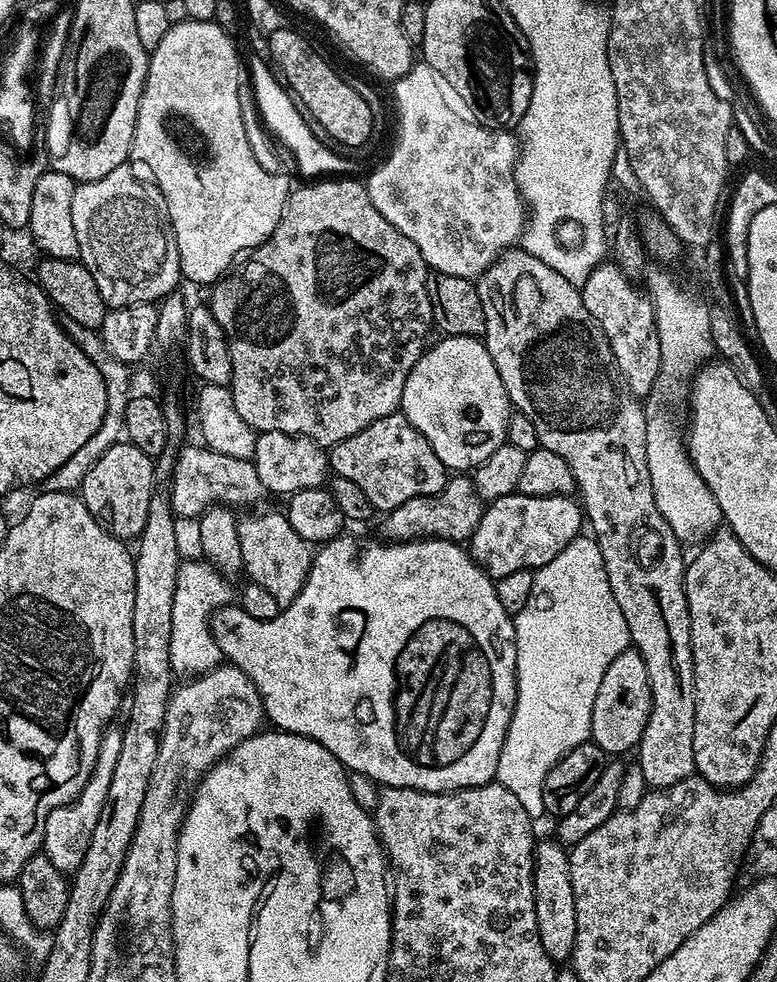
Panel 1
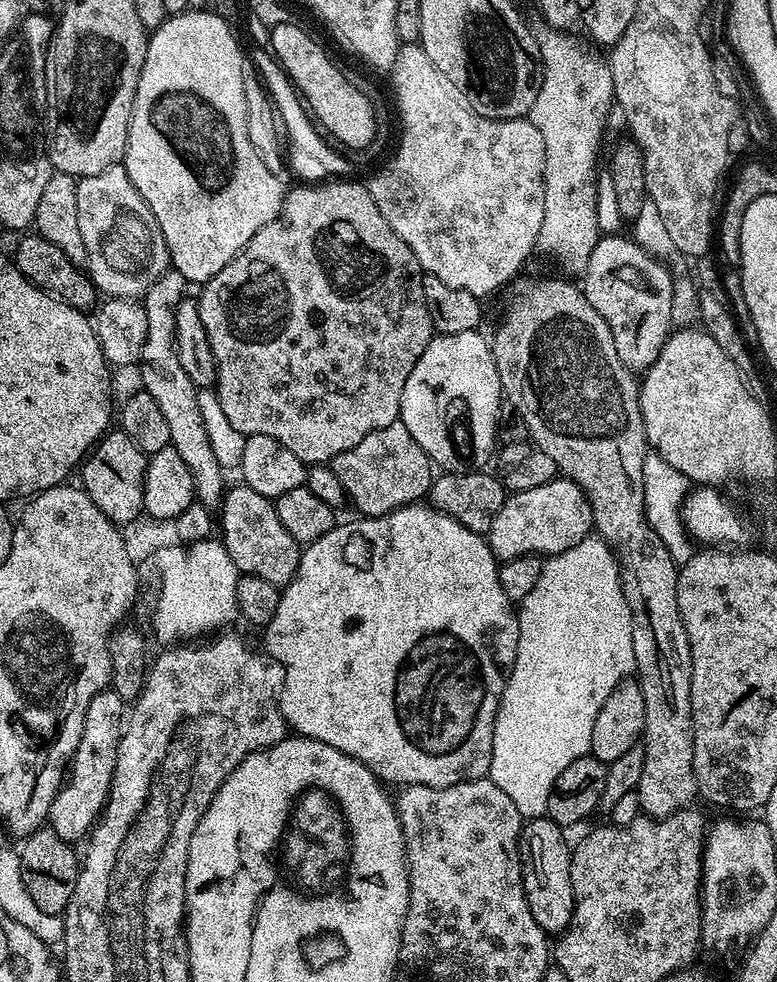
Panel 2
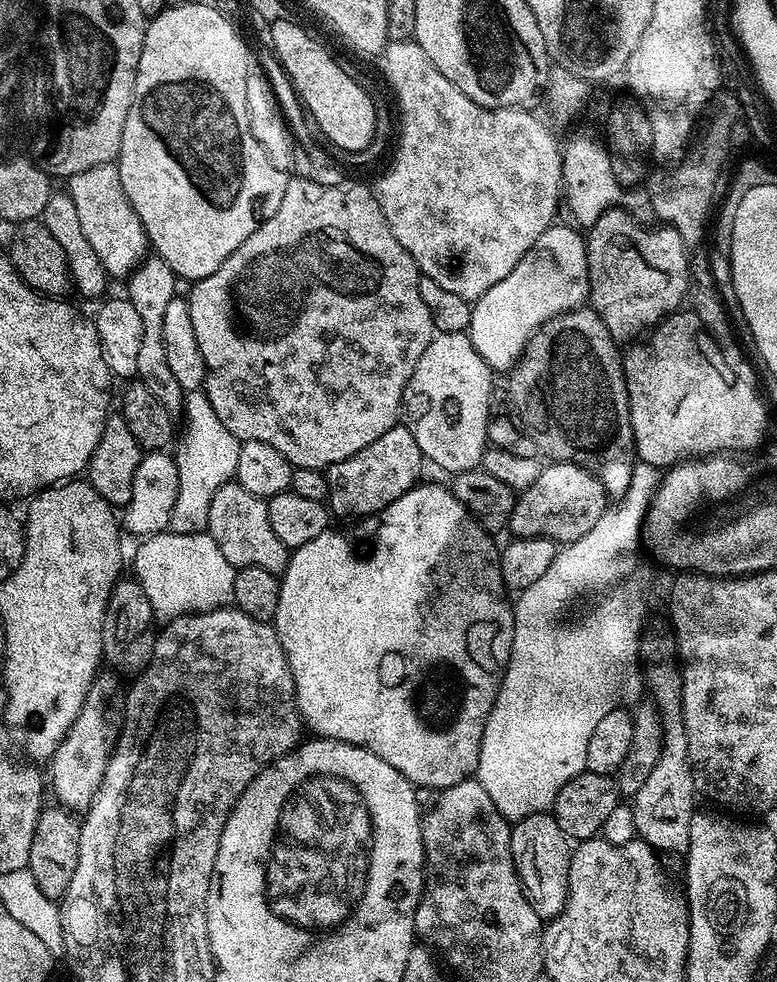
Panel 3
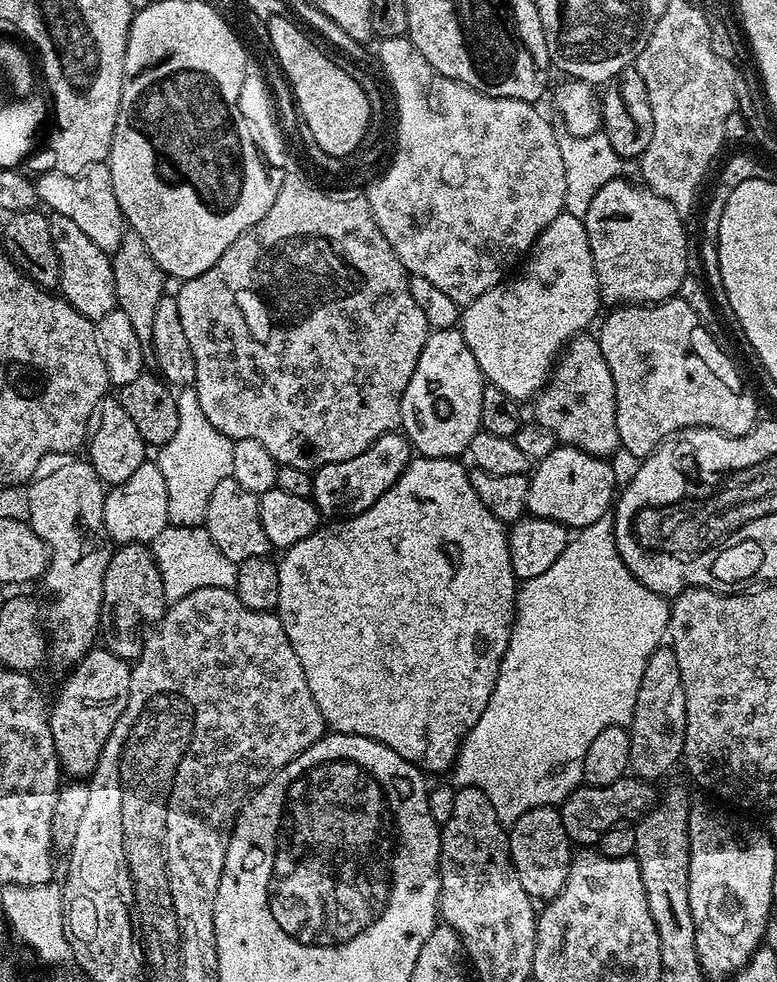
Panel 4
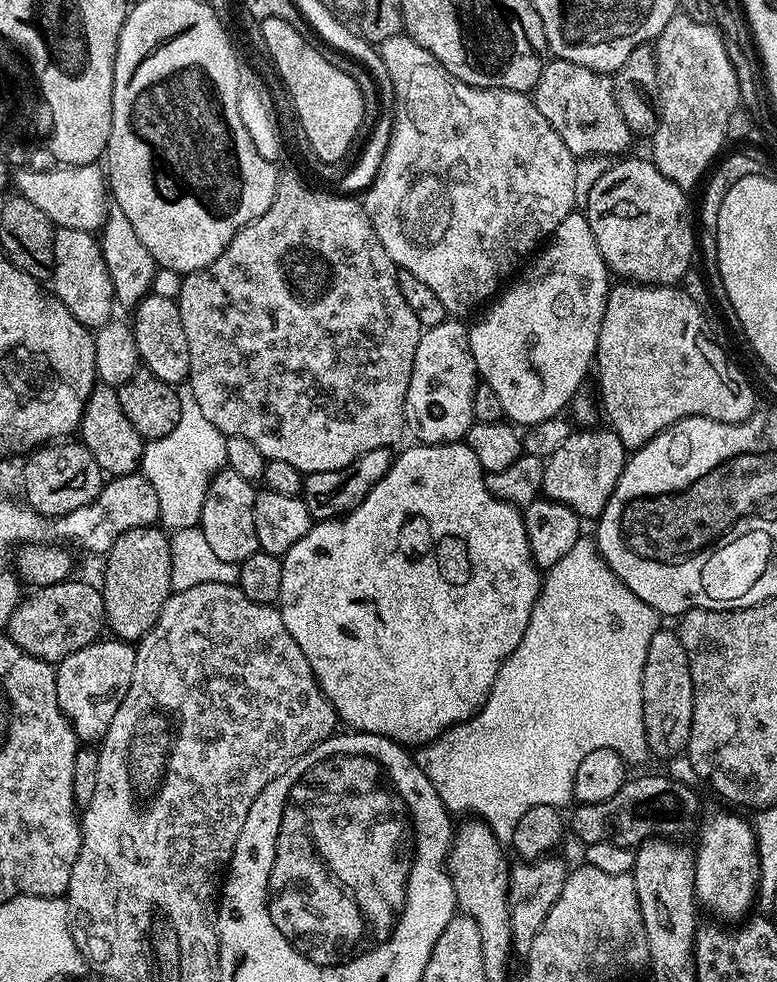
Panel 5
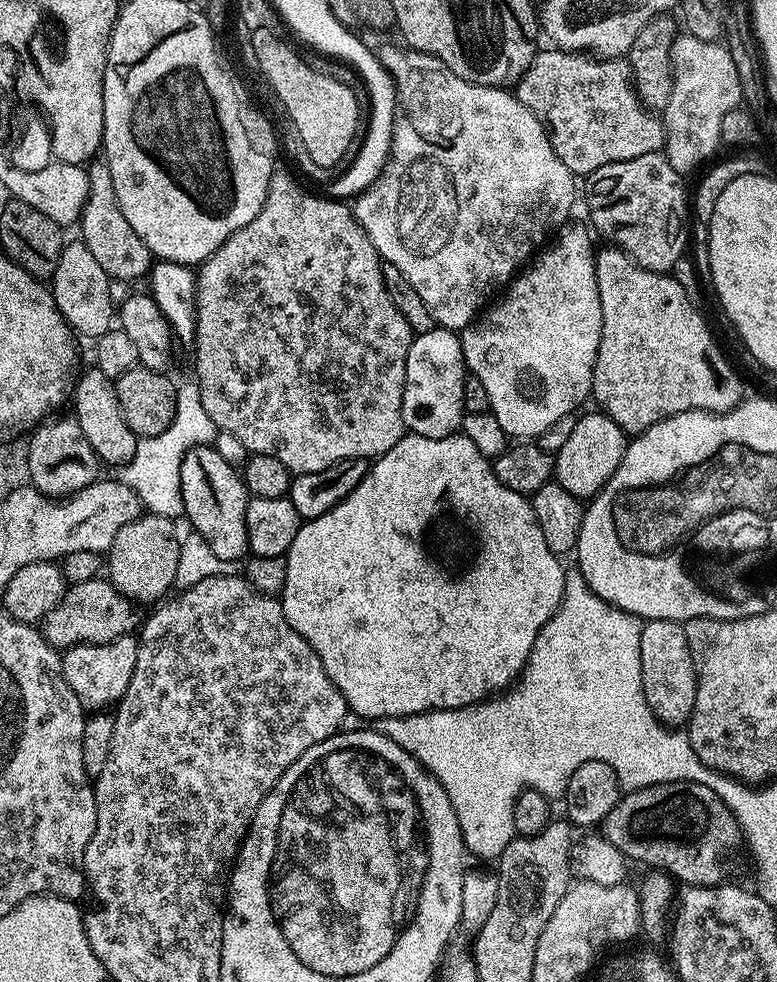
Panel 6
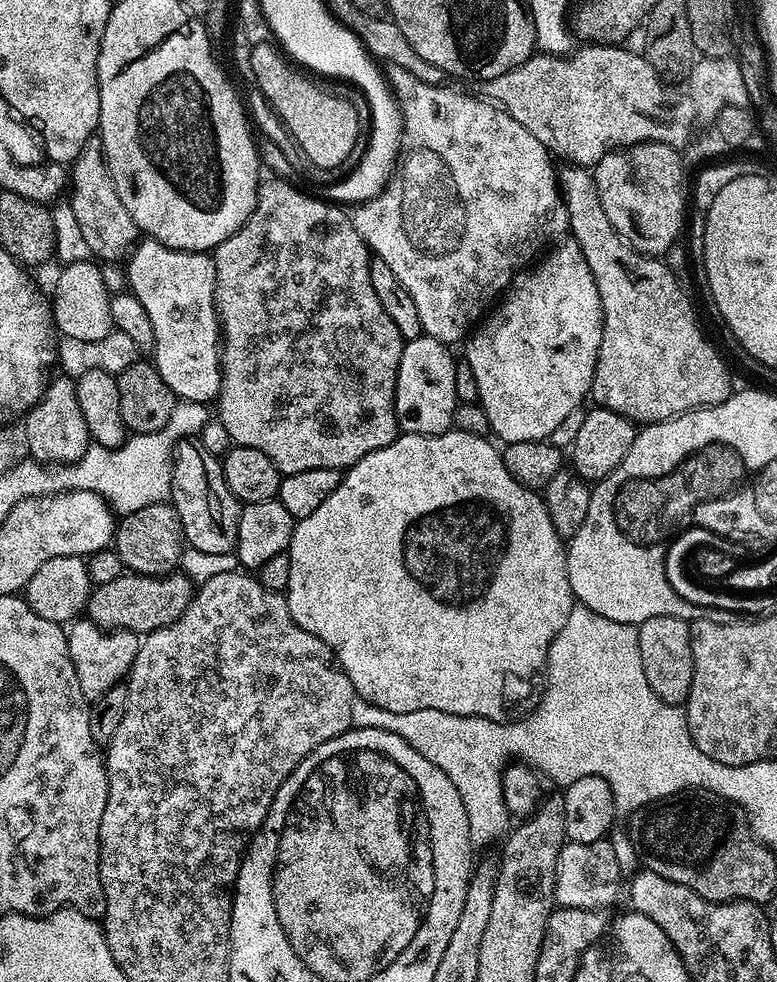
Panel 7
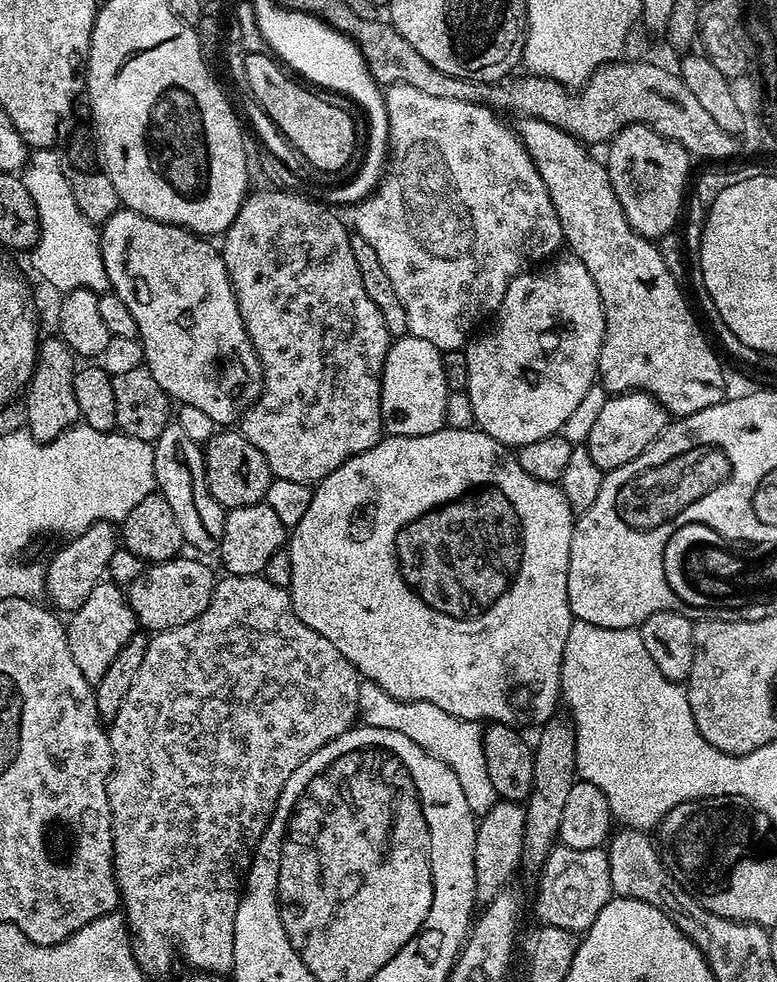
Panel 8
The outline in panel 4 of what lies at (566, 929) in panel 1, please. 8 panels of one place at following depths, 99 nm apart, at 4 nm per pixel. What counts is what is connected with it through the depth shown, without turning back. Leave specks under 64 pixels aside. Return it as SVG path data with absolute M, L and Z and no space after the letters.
M538 806L534 810L526 810L522 818L515 820L507 829L508 849L512 855L512 865L518 874L518 882L522 882L522 890L536 902L547 902L554 899L566 886L566 878L570 874L570 866L574 855L573 845L566 834L566 826L562 826L560 809L556 806Z

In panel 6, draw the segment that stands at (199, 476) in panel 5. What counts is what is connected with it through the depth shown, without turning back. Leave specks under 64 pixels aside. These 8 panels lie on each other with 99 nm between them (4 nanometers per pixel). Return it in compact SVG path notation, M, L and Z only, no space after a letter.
M195 382L180 384L176 390L176 417L162 434L146 436L136 441L134 458L119 469L118 479L130 490L134 490L141 505L153 516L178 518L184 516L180 471L182 458L194 446L211 445L216 439L217 429L202 406L200 386Z

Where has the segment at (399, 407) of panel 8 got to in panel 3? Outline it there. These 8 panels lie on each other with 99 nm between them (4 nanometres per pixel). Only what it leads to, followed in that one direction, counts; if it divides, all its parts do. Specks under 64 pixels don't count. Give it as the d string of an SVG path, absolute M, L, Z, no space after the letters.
M441 332L433 335L430 346L426 346L422 358L418 358L418 366L414 366L414 374L410 374L402 409L403 423L410 430L410 434L414 434L414 442L418 442L425 461L432 463L433 460L449 474L471 472L480 468L484 449L489 447L488 411L494 402L492 379L492 369L488 367L482 354L474 350L472 339L467 332Z

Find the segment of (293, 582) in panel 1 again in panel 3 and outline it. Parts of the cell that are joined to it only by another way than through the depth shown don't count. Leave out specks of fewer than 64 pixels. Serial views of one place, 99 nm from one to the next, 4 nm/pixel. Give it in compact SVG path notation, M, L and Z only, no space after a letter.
M229 482L220 487L210 502L210 522L207 533L222 550L223 557L237 570L258 566L282 574L288 569L290 549L274 534L270 527L268 502L265 497L250 494L241 484Z

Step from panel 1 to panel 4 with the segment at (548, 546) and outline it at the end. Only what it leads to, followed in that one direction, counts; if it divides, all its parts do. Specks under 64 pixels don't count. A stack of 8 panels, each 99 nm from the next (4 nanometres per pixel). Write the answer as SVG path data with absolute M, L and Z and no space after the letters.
M557 446L553 448L550 454L546 454L546 458L544 460L539 461L539 463L535 465L534 471L531 473L528 482L528 512L538 518L550 518L554 522L563 524L564 527L569 530L579 530L585 528L586 526L590 526L594 522L598 522L603 516L609 515L610 509L614 504L614 497L618 492L618 484L616 488L616 472L610 465L608 465L608 463L609 461L605 459L605 457L591 456L590 454L586 454L577 448L570 448L567 446Z

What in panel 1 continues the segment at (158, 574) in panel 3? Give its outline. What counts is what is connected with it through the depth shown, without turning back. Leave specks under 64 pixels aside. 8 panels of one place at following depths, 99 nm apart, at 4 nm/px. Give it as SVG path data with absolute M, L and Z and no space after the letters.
M204 560L181 563L175 582L170 626L170 662L173 673L181 676L200 675L216 668L223 661L209 626L212 613L233 601L234 590L232 592L230 586L231 583L224 575Z

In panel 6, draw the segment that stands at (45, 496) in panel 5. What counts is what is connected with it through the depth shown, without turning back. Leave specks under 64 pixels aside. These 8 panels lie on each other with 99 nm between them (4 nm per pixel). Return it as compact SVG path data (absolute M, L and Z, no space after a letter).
M74 419L71 423L59 422L48 424L32 441L31 451L32 474L35 481L33 488L43 496L63 498L81 492L98 478L98 461L90 442L86 442L86 434L82 434L82 426Z

